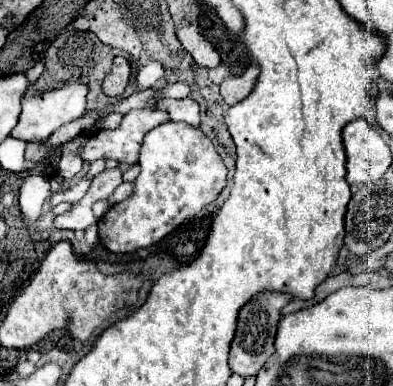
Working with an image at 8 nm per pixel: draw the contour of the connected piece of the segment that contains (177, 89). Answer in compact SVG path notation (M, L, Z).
M167 84L161 88L161 94L157 96L157 102L165 96L171 96L171 98L185 98L189 96L189 86L187 84Z

